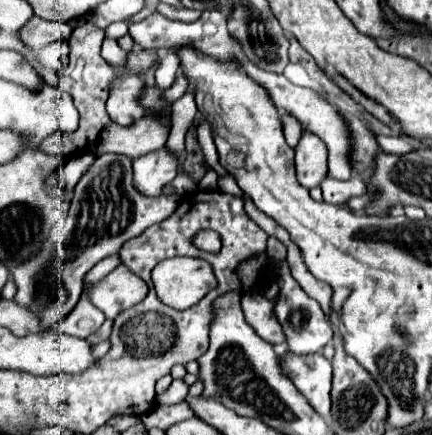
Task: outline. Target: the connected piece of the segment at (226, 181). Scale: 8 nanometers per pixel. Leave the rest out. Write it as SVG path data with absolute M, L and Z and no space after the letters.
M226 172L224 176L218 178L218 190L220 190L220 192L226 192L226 194L232 194L232 196L244 196L242 188L236 184L236 178L234 178L230 172Z

